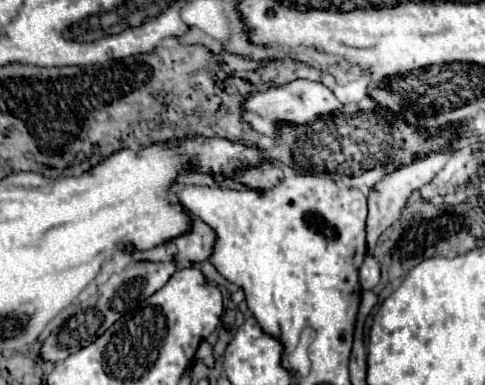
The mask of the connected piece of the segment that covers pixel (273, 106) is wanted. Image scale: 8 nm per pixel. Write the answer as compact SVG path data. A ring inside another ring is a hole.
M294 79L280 87L270 87L266 91L254 91L244 99L244 111L242 121L248 123L252 129L256 129L260 135L274 137L276 125L280 121L306 125L316 119L316 115L326 115L328 111L338 111L342 103L334 97L334 93L322 85L320 81L308 81L308 79Z

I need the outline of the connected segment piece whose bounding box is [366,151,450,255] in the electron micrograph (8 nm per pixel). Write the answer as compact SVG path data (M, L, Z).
M440 151L440 153L432 153L424 159L418 159L416 163L410 163L410 165L404 165L402 169L398 169L396 173L392 175L386 175L370 193L368 193L368 219L366 219L366 233L368 233L368 253L372 255L374 253L374 247L376 247L376 241L378 237L400 217L402 209L406 207L408 203L408 197L420 189L424 183L428 183L444 165L446 161L450 159L450 151Z

